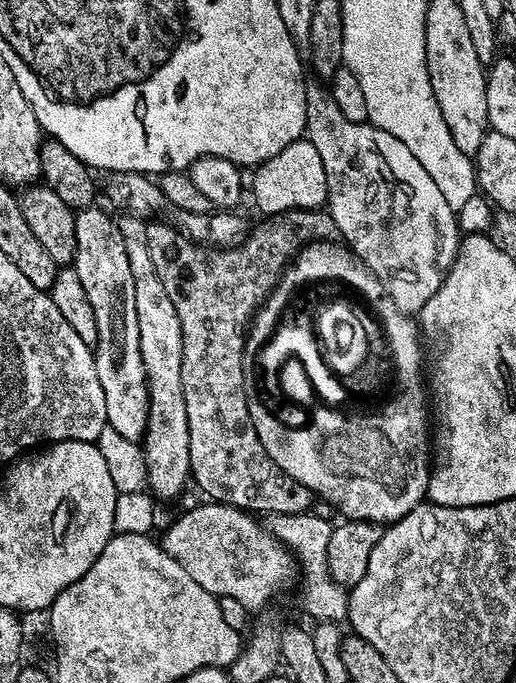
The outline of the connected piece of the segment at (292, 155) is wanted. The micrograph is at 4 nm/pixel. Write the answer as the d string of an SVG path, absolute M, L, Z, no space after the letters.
M307 138L291 143L274 158L257 165L253 172L252 196L264 216L283 215L291 211L315 211L327 203L328 191L322 160Z

